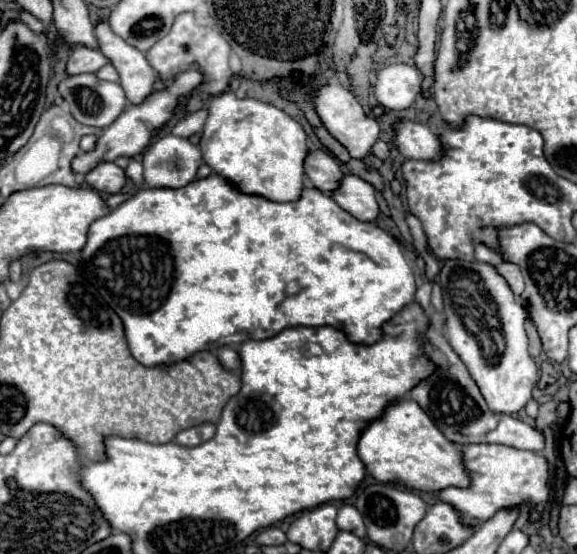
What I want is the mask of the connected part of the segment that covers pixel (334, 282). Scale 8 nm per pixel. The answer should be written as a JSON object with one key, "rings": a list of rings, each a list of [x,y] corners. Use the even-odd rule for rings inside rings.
{"rings":[[[212,173],[204,179],[194,179],[188,185],[178,187],[178,189],[166,189],[166,187],[140,189],[136,195],[132,195],[122,205],[118,205],[108,215],[96,219],[90,225],[88,241],[86,241],[84,249],[80,251],[80,255],[86,261],[86,271],[90,273],[92,281],[100,289],[100,295],[114,309],[114,313],[122,319],[132,357],[146,367],[174,365],[200,351],[216,351],[218,347],[240,345],[246,341],[246,335],[252,335],[254,339],[266,339],[266,337],[274,337],[276,333],[280,333],[286,327],[296,327],[296,325],[340,327],[342,331],[346,331],[350,341],[370,345],[382,337],[380,335],[382,323],[388,321],[404,305],[412,303],[414,291],[416,291],[416,281],[414,281],[414,273],[410,269],[410,264],[411,261],[417,259],[417,255],[403,248],[390,233],[376,227],[376,223],[356,221],[348,211],[340,209],[340,205],[336,205],[336,201],[332,201],[330,195],[320,193],[314,187],[306,187],[302,191],[300,201],[276,203],[276,201],[270,201],[260,195],[242,193],[232,181],[224,179],[218,173]]]}

